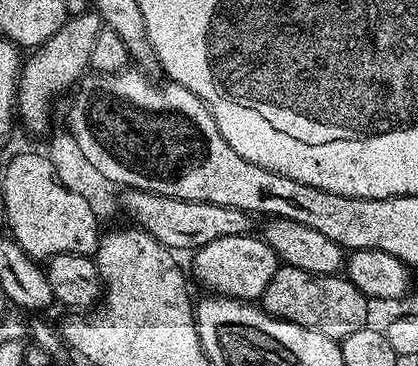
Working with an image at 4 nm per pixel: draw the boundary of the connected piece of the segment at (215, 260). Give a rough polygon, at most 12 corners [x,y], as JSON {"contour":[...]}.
{"contour":[[260,236],[211,239],[193,257],[210,294],[256,302],[279,262]]}

